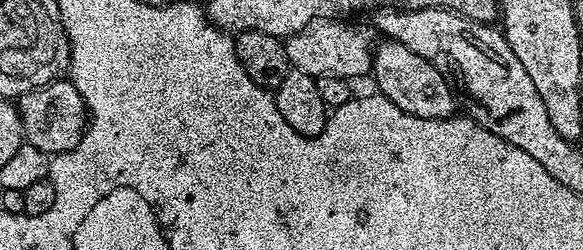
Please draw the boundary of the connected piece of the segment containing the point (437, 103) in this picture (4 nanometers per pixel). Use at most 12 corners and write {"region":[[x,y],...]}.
{"region":[[397,40],[371,61],[378,95],[405,114],[456,115],[457,97],[434,66]]}

